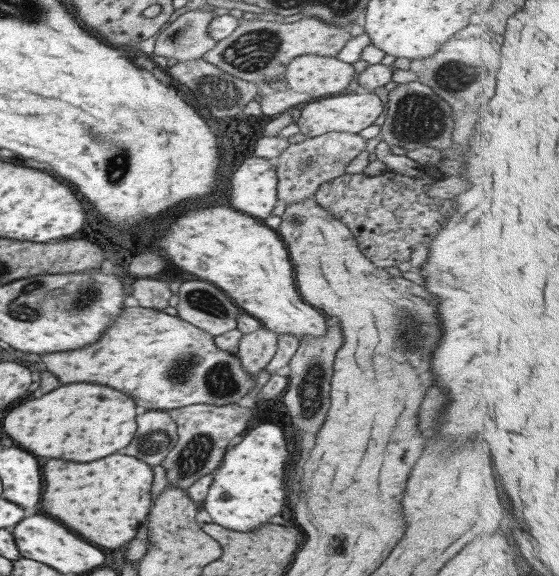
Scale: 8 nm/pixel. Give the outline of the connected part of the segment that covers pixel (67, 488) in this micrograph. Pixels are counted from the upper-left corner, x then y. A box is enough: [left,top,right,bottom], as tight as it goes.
[42,453,154,549]

